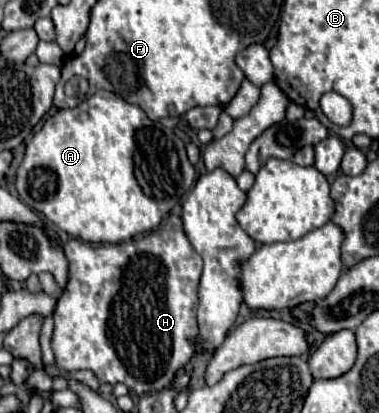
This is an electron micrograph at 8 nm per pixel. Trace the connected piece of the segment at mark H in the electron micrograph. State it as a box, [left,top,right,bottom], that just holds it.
[52,215,202,395]

